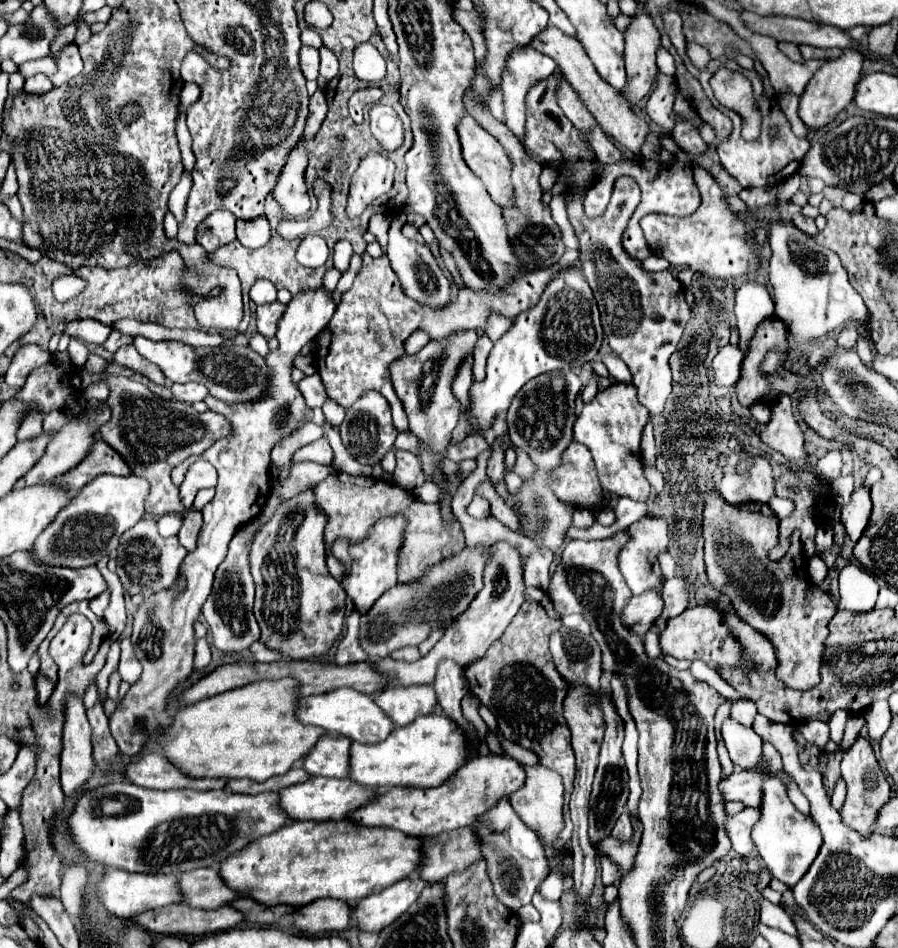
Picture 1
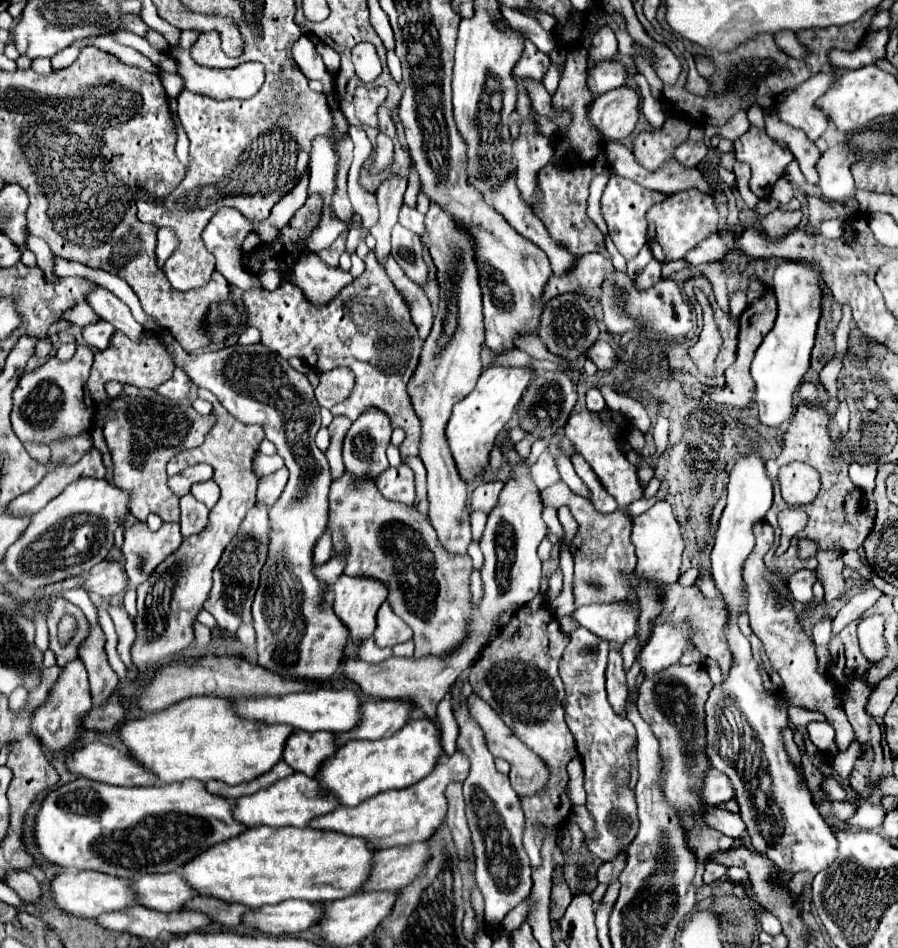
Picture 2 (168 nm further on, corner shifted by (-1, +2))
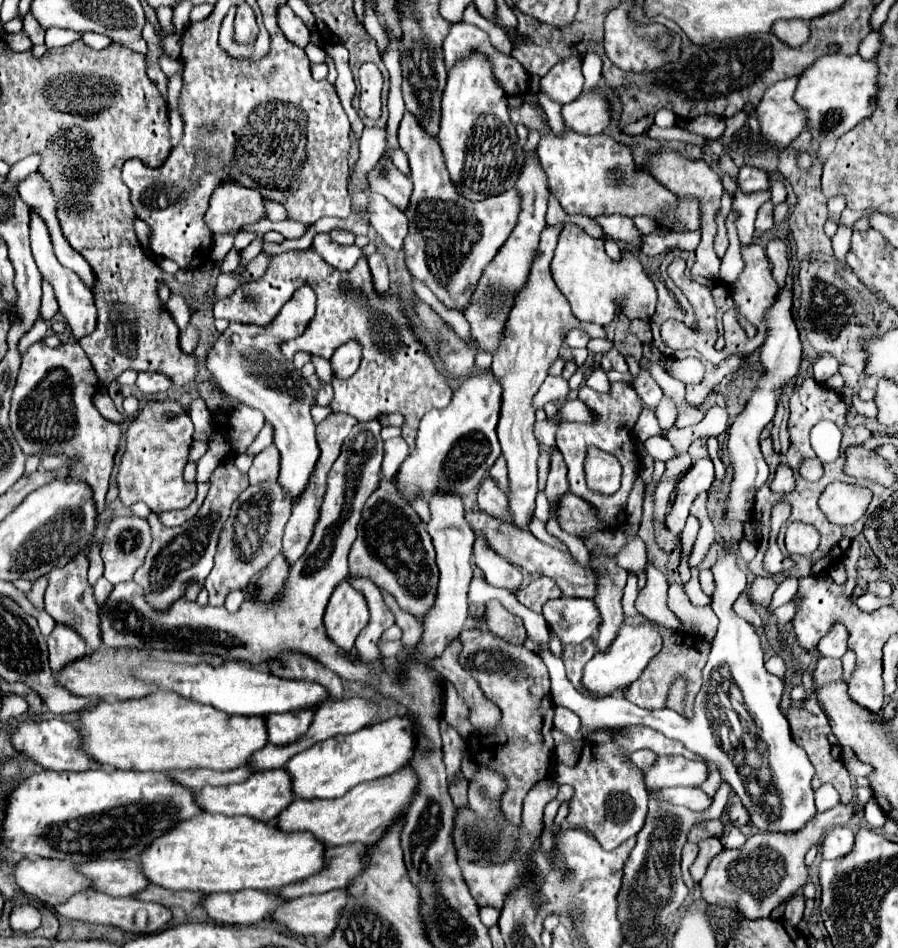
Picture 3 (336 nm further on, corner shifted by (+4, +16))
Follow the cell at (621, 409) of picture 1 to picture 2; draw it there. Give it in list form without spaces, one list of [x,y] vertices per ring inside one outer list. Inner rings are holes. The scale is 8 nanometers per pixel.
[[[604,408],[600,412],[580,410],[570,416],[570,420],[564,428],[564,434],[574,442],[576,450],[592,466],[592,470],[596,472],[596,476],[600,478],[604,488],[616,498],[618,510],[622,510],[622,512],[626,510],[626,506],[632,500],[642,498],[642,492],[644,492],[642,482],[638,478],[638,470],[628,462],[626,454],[620,450],[620,444],[624,442],[628,432],[630,432],[630,420],[622,412],[610,410],[610,408]]]

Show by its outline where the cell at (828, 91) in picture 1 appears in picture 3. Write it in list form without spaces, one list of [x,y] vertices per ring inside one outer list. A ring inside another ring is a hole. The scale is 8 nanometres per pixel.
[[[787,78],[773,84],[759,106],[755,108],[755,118],[761,126],[761,138],[767,150],[769,146],[789,146],[803,130],[805,130],[805,112],[795,104],[793,92],[797,86],[797,78]]]

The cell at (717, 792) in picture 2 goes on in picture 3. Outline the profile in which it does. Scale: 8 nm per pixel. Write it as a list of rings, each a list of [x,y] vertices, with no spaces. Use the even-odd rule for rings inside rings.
[[[661,756],[653,768],[641,772],[647,790],[665,786],[699,786],[707,778],[707,764],[683,756]]]

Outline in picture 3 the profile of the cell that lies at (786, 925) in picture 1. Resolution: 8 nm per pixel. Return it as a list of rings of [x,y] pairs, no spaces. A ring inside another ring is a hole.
[[[727,804],[725,810],[723,810],[723,814],[721,814],[721,820],[723,820],[721,842],[723,842],[725,848],[739,848],[745,842],[745,836],[743,836],[743,832],[737,826],[733,826],[729,822],[729,808],[731,808],[731,804]]]

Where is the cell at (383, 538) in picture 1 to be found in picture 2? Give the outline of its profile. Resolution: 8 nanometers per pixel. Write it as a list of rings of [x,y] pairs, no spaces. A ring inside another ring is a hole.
[[[342,574],[334,584],[334,612],[346,624],[354,642],[374,634],[376,612],[384,600],[386,586],[374,582],[374,578],[350,578]]]

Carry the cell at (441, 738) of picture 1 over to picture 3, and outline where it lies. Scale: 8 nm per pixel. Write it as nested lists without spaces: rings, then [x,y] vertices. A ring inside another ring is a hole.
[[[389,718],[367,728],[361,728],[347,736],[329,738],[305,752],[299,752],[287,762],[287,772],[291,776],[291,792],[303,800],[313,798],[341,798],[345,792],[361,782],[375,780],[379,776],[389,776],[401,770],[415,752],[415,732],[413,722],[407,718]]]

